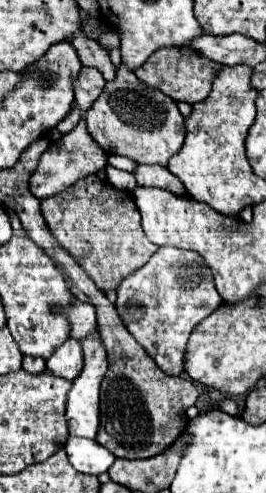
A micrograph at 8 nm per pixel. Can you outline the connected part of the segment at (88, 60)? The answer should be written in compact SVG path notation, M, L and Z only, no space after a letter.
M78 30L74 34L74 40L72 40L72 46L76 48L80 60L84 66L94 66L102 72L104 80L110 82L116 78L116 66L110 62L110 56L108 52L96 42L96 40L90 40L82 30Z

